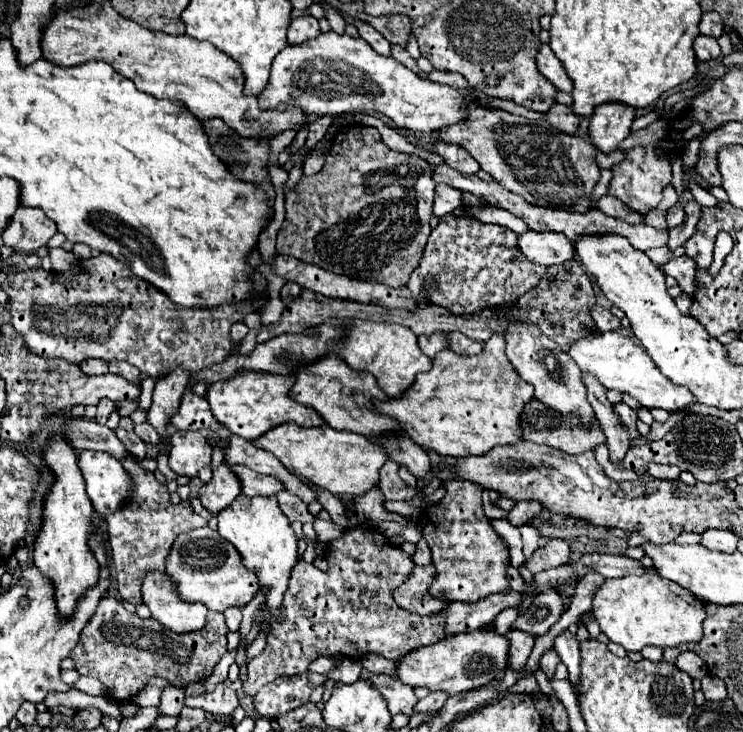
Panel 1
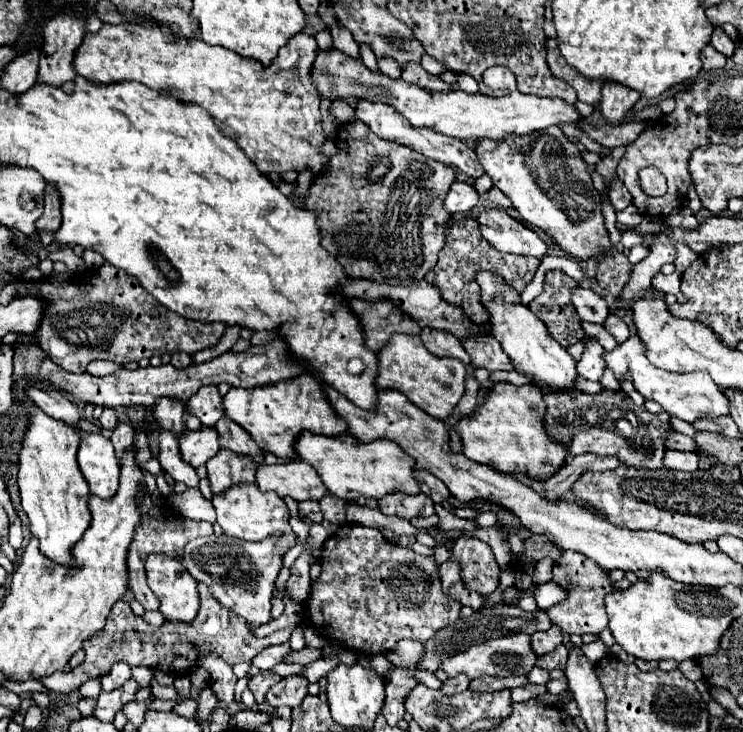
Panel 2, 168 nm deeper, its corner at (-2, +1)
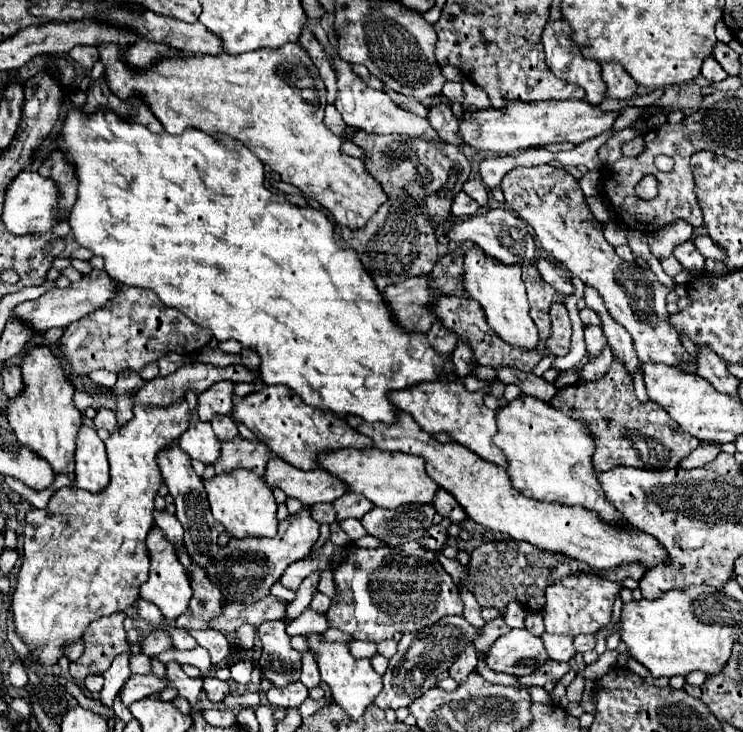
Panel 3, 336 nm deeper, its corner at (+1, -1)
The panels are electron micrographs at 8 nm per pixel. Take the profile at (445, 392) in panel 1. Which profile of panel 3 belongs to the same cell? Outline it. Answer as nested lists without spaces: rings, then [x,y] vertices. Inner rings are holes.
[[[522,395],[508,401],[508,405],[498,407],[496,421],[498,433],[494,435],[494,445],[506,455],[506,473],[516,491],[540,501],[582,505],[598,511],[608,523],[624,523],[604,499],[600,483],[596,483],[596,471],[590,463],[594,441],[584,423],[570,419],[532,395]]]

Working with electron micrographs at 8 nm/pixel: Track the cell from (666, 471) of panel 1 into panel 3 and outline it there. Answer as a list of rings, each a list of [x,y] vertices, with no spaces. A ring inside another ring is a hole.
[[[698,447],[694,449],[688,457],[680,461],[680,469],[694,469],[694,467],[704,467],[704,463],[710,463],[716,455],[720,453],[720,447]]]

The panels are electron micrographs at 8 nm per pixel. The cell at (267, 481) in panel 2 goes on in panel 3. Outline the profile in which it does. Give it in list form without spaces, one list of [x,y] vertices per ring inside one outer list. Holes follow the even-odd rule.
[[[272,455],[266,465],[264,481],[270,489],[280,487],[288,497],[294,497],[304,505],[332,503],[346,493],[346,485],[322,469],[302,471],[284,463],[276,455]]]

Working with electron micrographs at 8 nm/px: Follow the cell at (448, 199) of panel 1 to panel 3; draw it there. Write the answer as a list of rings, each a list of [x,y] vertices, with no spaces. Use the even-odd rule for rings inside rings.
[[[460,191],[456,197],[454,197],[454,203],[452,203],[452,215],[456,217],[468,217],[468,215],[476,215],[480,209],[480,205],[464,191]]]

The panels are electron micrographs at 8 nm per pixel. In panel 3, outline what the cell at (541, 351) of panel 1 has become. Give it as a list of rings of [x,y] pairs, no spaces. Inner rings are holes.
[[[472,249],[464,255],[464,287],[468,297],[478,301],[486,313],[490,329],[508,345],[532,351],[538,347],[538,327],[532,323],[528,313],[528,301],[518,265],[504,265],[486,253]]]

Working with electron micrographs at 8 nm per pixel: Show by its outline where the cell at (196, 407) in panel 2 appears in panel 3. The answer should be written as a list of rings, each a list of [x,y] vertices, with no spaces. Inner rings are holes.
[[[220,381],[212,385],[204,395],[198,395],[198,417],[208,423],[214,415],[228,415],[232,411],[232,387],[234,383]]]

